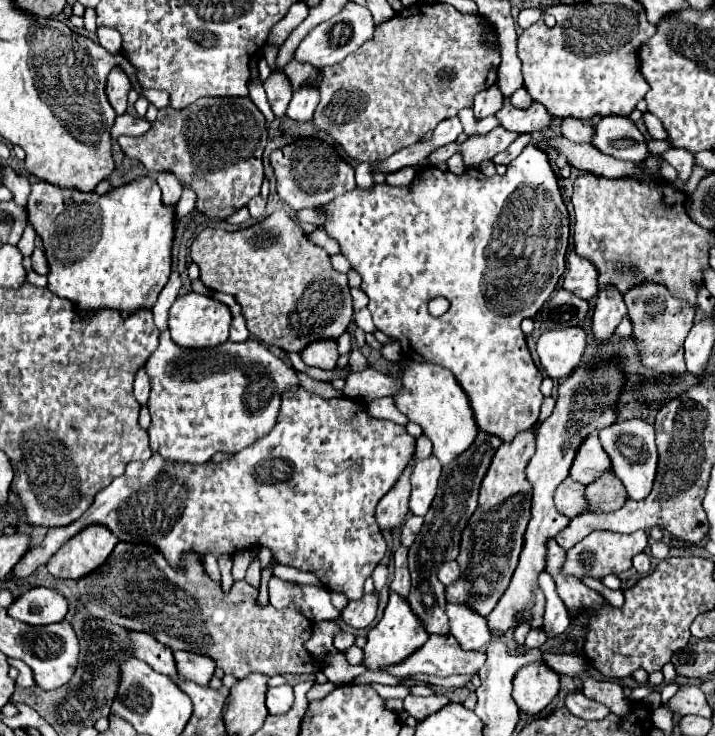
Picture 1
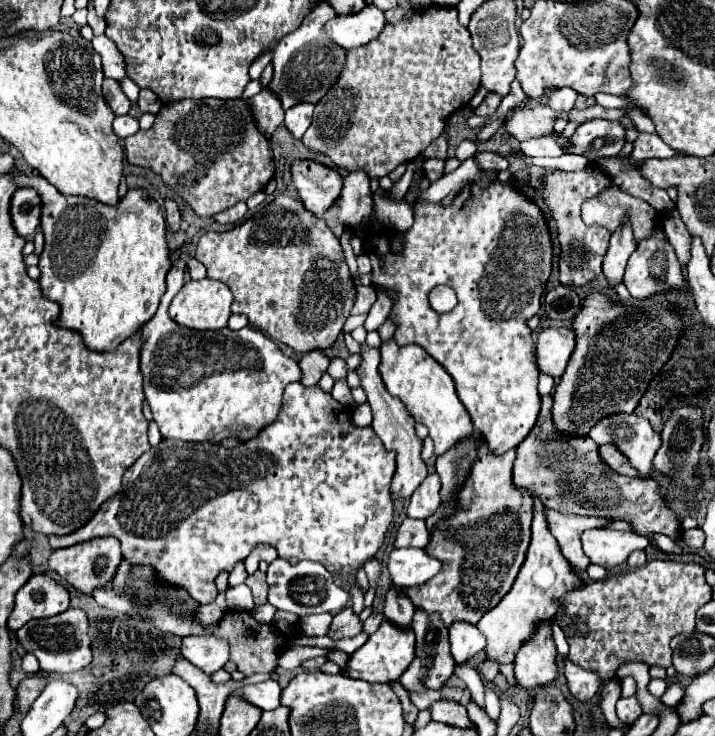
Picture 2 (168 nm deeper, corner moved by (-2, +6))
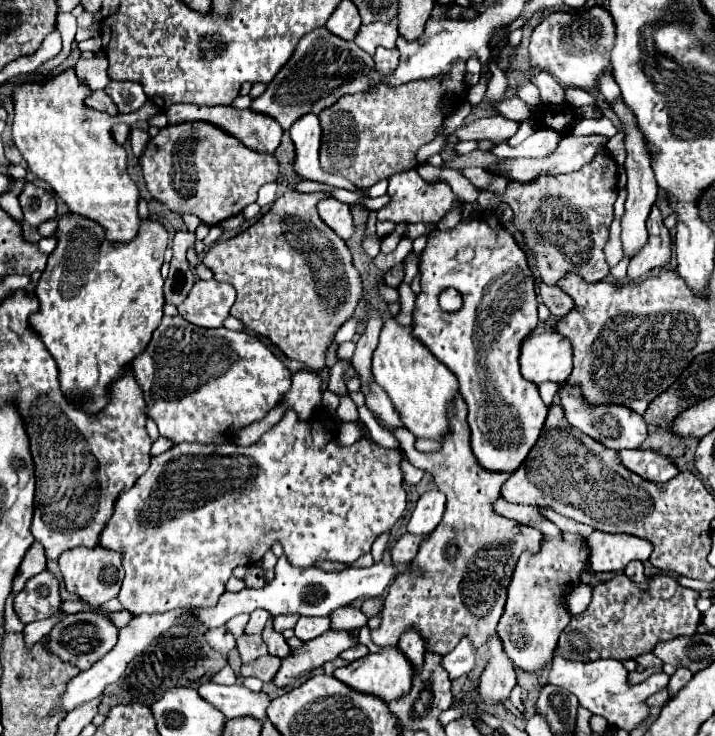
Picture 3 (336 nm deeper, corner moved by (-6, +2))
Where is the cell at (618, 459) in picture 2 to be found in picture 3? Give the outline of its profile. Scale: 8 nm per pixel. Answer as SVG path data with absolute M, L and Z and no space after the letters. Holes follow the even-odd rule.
M641 449L619 451L619 459L629 471L637 473L639 477L647 481L655 481L655 483L665 483L679 473L675 465L667 457L661 457L659 453L649 453Z

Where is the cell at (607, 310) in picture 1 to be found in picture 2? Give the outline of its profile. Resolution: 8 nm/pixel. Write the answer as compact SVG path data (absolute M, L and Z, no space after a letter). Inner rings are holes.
M625 217L623 223L617 227L617 231L613 231L611 243L609 243L609 249L603 261L603 273L611 289L615 283L623 279L627 259L631 257L635 249L637 249L637 241L633 241L633 229L629 225L629 219Z

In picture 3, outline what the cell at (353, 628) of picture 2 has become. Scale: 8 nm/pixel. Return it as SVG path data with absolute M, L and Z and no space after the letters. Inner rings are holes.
M335 631L323 633L321 637L307 641L301 649L295 649L289 659L283 659L279 673L275 675L273 683L277 687L285 687L295 683L299 677L307 675L309 671L321 667L327 661L333 661L341 651L351 649L359 643L359 637L351 631Z

